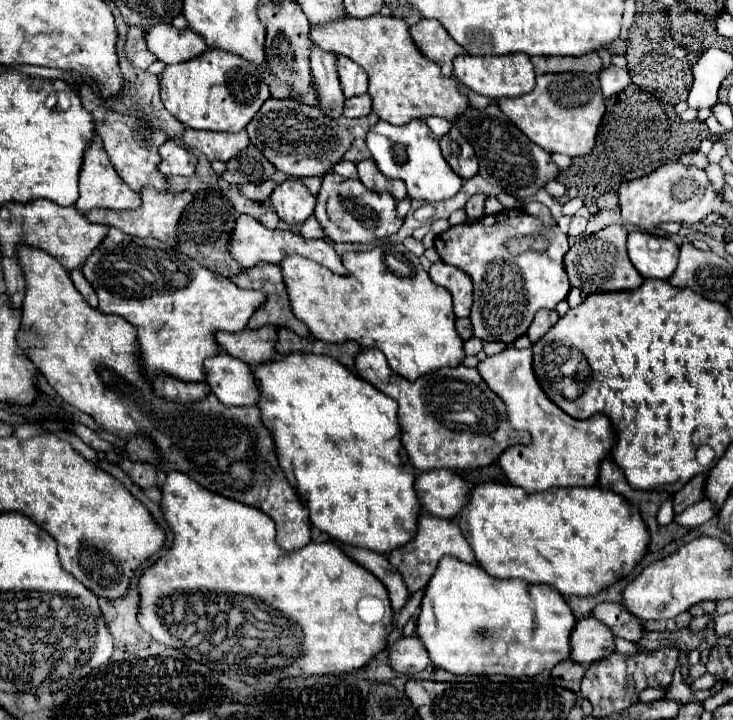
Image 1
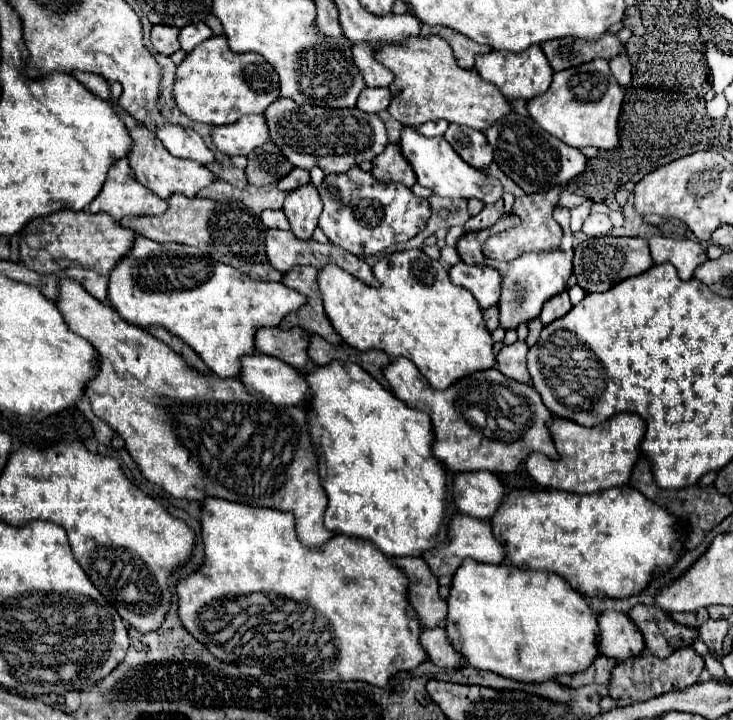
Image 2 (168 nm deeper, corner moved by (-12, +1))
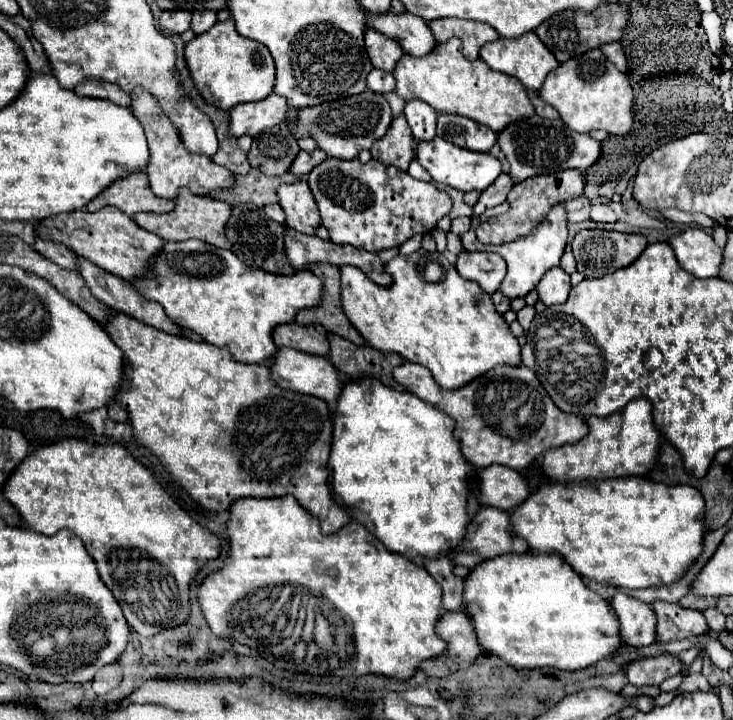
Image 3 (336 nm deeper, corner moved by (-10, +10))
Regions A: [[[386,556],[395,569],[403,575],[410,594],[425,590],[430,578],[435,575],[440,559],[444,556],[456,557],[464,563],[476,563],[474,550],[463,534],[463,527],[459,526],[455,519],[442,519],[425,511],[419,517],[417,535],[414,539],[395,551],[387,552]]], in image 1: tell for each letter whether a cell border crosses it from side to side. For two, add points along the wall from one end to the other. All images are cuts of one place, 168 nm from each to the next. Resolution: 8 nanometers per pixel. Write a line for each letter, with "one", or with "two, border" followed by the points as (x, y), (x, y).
A: one

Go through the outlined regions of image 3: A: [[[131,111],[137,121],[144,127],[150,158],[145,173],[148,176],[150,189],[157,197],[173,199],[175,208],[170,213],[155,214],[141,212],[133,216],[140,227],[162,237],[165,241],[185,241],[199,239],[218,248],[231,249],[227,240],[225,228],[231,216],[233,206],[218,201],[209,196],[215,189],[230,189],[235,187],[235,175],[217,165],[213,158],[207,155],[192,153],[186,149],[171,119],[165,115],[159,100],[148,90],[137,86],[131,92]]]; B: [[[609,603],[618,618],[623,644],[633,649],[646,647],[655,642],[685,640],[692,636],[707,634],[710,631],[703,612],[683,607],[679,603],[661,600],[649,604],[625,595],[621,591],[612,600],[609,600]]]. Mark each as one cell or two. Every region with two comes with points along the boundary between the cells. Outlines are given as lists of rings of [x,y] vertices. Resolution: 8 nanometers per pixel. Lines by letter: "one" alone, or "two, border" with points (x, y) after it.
A: two, border (208, 196), (195, 194), (186, 187), (182, 187), (172, 198)
B: two, border (652, 604), (651, 607), (656, 617), (657, 641)

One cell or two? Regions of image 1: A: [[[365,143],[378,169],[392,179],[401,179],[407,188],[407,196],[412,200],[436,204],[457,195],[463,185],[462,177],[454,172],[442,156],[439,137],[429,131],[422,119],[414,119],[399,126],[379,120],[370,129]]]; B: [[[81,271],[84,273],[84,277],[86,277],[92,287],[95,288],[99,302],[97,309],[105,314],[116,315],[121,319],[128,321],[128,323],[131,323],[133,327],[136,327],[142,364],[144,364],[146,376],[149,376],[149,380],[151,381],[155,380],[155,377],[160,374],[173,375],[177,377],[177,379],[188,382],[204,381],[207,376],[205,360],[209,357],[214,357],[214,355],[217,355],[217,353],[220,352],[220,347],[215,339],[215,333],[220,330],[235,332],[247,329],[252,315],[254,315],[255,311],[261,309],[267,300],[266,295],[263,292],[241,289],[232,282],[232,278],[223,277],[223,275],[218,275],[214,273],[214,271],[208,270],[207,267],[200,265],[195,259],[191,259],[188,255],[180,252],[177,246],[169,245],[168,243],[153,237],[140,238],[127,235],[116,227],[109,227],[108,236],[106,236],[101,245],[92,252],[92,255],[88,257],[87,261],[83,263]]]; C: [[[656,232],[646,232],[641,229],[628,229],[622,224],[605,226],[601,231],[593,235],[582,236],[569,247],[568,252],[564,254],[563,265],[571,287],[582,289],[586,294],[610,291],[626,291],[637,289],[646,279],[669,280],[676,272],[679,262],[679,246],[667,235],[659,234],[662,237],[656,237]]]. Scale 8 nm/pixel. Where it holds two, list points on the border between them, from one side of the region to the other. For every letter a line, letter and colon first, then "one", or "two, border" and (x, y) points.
A: one
B: one
C: two, border (630, 230), (626, 240), (626, 252), (631, 264), (644, 277)

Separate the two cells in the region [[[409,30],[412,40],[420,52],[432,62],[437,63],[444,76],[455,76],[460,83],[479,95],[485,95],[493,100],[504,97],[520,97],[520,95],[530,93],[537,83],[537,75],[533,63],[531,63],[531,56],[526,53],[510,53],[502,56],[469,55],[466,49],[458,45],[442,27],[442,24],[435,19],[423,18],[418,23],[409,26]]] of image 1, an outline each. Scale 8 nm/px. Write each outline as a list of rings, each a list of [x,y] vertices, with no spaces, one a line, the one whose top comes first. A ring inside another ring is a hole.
[[[421,19],[418,23],[409,26],[412,40],[426,58],[437,63],[442,74],[453,76],[453,62],[457,55],[467,54],[466,49],[458,45],[446,29],[435,19]]]
[[[522,52],[502,56],[457,55],[453,62],[453,76],[475,93],[485,95],[493,100],[504,97],[520,97],[520,95],[530,93],[537,83],[531,56]]]

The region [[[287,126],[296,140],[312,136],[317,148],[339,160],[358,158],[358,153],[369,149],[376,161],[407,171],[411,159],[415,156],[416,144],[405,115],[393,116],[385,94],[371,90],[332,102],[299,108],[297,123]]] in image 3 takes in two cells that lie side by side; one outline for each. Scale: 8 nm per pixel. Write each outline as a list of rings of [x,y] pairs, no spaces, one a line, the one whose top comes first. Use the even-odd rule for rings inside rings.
[[[364,90],[363,93],[338,100],[299,108],[296,124],[287,124],[294,138],[312,136],[317,148],[323,149],[330,157],[339,160],[358,158],[358,153],[367,150],[387,133],[393,121],[393,113],[385,94]]]
[[[405,115],[393,116],[387,133],[372,144],[370,153],[376,161],[384,165],[407,171],[411,159],[415,156],[416,144],[412,138],[412,130],[408,126]]]

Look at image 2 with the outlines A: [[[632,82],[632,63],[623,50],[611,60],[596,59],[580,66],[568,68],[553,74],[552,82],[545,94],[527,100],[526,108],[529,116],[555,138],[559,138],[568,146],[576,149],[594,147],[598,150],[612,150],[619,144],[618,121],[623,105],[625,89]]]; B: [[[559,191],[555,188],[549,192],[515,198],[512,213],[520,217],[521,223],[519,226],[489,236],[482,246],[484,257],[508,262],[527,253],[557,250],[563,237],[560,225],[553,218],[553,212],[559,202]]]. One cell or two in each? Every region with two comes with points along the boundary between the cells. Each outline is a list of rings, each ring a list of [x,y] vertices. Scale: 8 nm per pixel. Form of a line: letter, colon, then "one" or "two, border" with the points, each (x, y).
A: two, border (609, 61), (608, 67), (611, 74), (624, 89)
B: one

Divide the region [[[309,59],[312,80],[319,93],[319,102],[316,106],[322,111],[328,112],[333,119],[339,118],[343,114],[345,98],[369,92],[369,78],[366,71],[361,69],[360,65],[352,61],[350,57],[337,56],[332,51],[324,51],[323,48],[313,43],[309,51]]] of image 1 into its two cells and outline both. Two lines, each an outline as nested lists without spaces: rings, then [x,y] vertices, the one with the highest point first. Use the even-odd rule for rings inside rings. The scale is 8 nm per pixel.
[[[312,44],[309,51],[311,76],[319,93],[319,102],[316,106],[328,112],[333,119],[343,114],[345,96],[342,92],[337,71],[337,55],[332,51]]]
[[[337,56],[337,71],[345,98],[369,92],[369,78],[366,71],[350,57]]]

